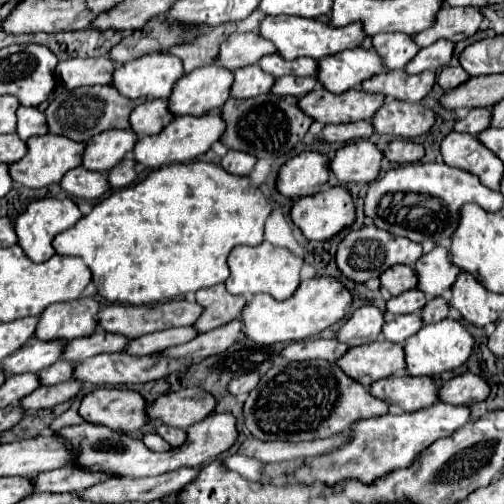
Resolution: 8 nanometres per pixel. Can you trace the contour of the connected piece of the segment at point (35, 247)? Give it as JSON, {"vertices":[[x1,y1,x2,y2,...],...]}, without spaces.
{"vertices":[[45,197,45,199,37,199,33,203,29,203,29,207,25,209,25,213,21,213,15,221,15,233,17,233,17,245,23,247,23,253,27,253,27,257,35,263,43,263,49,257,55,255,51,241,57,233,73,227,79,219,81,219,81,211,77,209,77,205,71,199,55,199,55,197]]}

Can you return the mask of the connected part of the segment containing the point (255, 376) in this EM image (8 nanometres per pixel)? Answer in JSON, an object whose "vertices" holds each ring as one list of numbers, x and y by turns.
{"vertices":[[245,373,245,375,229,381,227,391,231,395,245,395,245,393,249,393,257,385,257,381,259,381,259,373]]}

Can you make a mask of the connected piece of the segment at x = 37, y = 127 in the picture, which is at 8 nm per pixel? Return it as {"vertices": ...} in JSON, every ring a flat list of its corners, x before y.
{"vertices":[[19,107,17,111,17,131,23,141,27,141,33,135,45,135,47,133,47,121,45,115,35,107]]}

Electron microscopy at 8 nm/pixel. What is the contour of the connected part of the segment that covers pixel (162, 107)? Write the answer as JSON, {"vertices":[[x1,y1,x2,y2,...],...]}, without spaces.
{"vertices":[[147,99,133,109,129,123,137,135,155,135,157,131,163,131,171,119,173,115,167,107,167,99]]}

